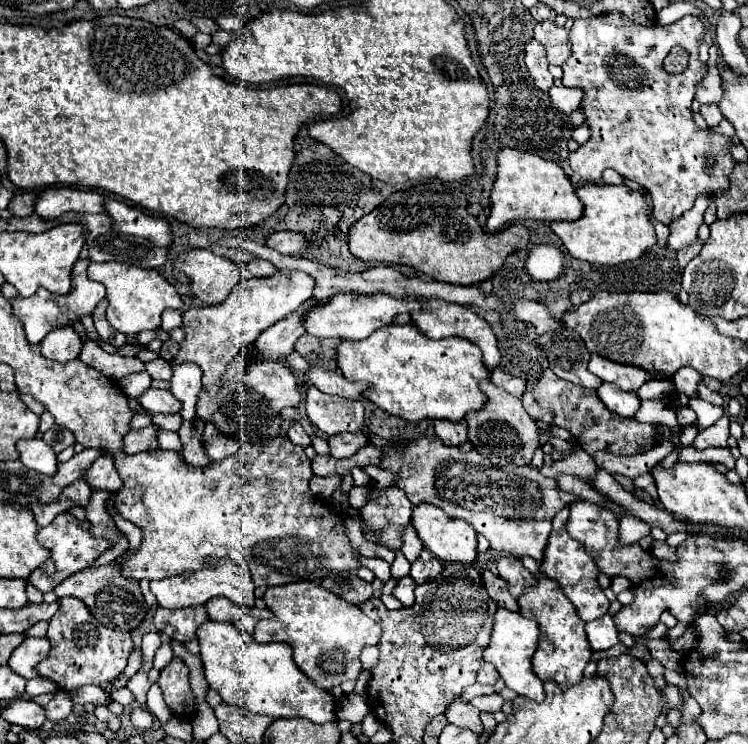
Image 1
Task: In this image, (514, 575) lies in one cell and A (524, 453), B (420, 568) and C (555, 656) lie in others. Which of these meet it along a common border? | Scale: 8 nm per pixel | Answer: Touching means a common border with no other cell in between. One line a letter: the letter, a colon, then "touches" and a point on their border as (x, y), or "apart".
A: apart
B: apart
C: touches (529, 588)

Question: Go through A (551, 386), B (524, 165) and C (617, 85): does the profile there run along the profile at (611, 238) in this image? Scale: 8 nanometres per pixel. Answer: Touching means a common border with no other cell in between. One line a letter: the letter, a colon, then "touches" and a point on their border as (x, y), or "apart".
A: apart
B: touches (577, 218)
C: touches (591, 182)

